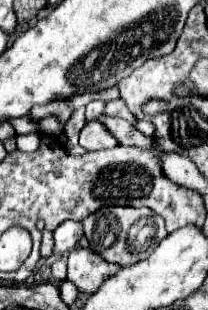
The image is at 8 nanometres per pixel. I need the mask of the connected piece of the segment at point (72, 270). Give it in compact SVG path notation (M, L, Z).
M74 248L68 256L68 280L84 294L94 294L100 284L120 268L96 256L90 248Z

